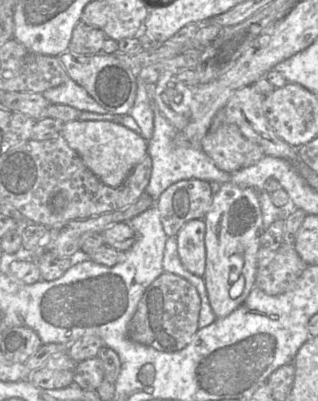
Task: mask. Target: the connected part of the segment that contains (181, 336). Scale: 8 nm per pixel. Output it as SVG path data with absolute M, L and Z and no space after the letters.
M172 273L156 278L142 295L129 323L129 338L162 352L177 352L185 348L199 330L201 300L196 288L186 279Z

